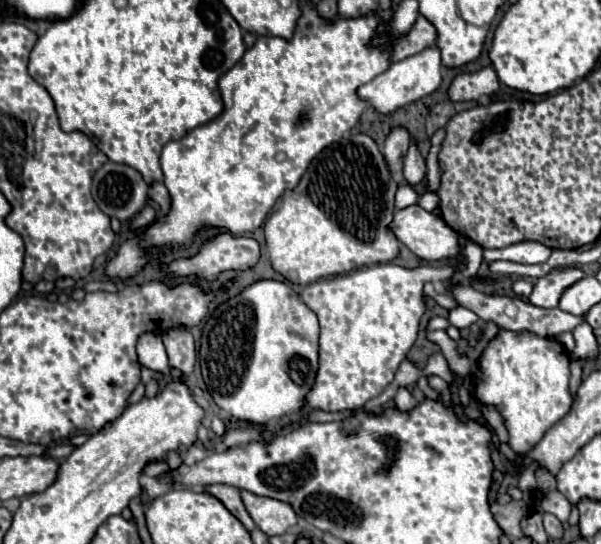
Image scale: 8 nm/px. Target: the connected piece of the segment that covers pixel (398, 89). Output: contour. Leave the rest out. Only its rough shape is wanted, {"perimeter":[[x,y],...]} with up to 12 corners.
{"perimeter":[[437,47],[389,65],[357,89],[391,113],[441,85]]}

